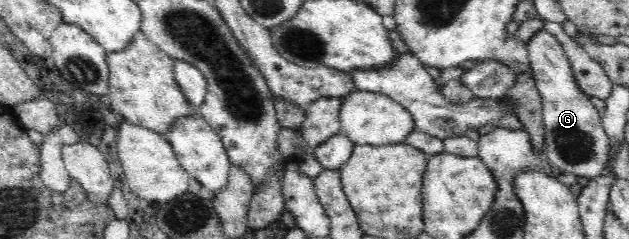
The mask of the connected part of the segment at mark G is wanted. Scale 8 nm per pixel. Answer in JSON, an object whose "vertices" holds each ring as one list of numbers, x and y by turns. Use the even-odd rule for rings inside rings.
{"vertices":[[540,28,529,38,527,48,531,72,543,100,547,158,566,174,589,179,600,176,610,166,610,138,603,129,601,113,578,86,563,46,554,35]]}

